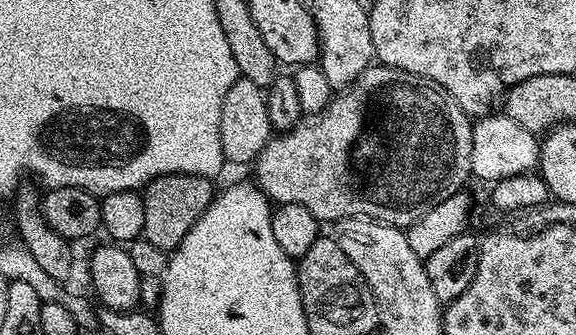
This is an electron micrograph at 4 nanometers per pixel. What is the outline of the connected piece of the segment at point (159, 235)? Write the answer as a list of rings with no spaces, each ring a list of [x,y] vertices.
[[[164,174],[153,178],[142,193],[146,204],[146,224],[143,238],[154,248],[162,248],[166,252],[174,251],[182,240],[186,240],[186,232],[194,228],[194,224],[206,212],[214,197],[213,179],[203,178],[197,174]]]

